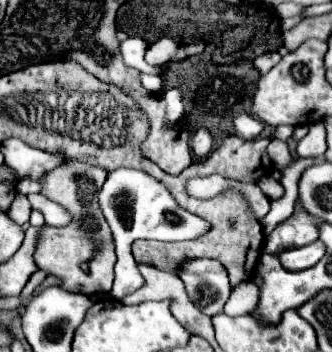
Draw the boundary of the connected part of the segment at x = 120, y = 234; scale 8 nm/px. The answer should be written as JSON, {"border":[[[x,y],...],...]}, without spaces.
{"border":[[[125,168],[113,170],[101,188],[99,204],[111,226],[115,248],[117,248],[117,264],[114,266],[115,278],[109,292],[115,300],[121,300],[144,283],[138,270],[138,264],[130,255],[133,240],[137,240],[137,238],[189,240],[189,236],[205,234],[209,230],[209,224],[205,224],[205,220],[179,208],[163,184],[159,184],[157,180],[151,180],[151,176],[147,176],[139,170],[125,170]]]}

